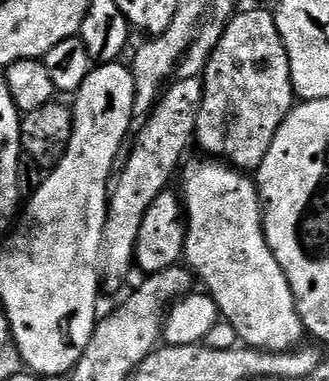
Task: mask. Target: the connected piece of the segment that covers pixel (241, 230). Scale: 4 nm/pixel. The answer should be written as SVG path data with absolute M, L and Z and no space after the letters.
M202 160L206 161L187 164L180 173L180 196L186 210L185 264L206 284L205 292L217 303L224 320L236 327L243 346L269 353L299 348L304 341L302 320L292 287L268 247L255 178L221 160Z

